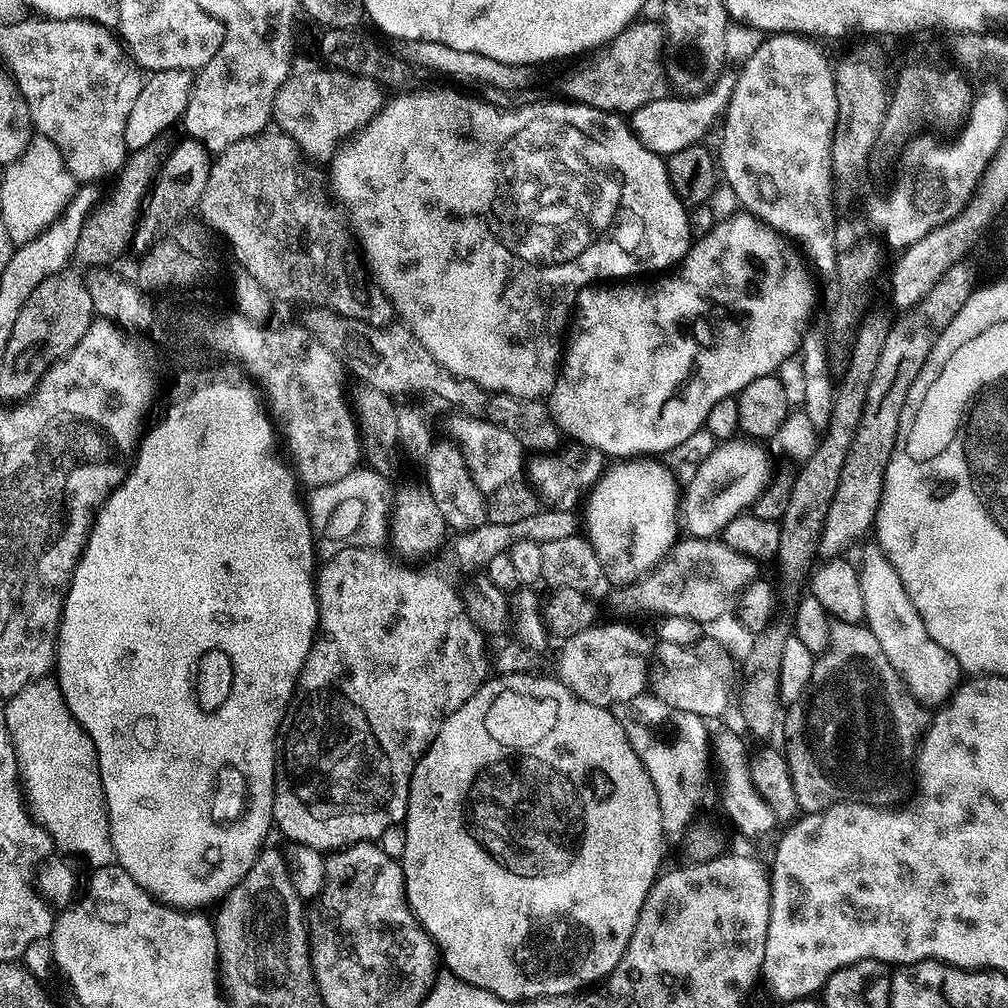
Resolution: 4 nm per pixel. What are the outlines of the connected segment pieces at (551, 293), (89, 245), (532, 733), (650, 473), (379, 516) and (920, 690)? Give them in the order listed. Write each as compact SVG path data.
M448 88L426 91L401 91L393 95L372 119L340 144L330 161L331 195L342 205L347 223L362 249L366 267L376 287L391 304L393 313L413 332L418 342L450 370L450 374L470 378L470 382L478 382L487 392L504 392L518 400L547 397L562 363L562 337L569 327L577 292L597 282L660 274L679 265L694 240L688 225L689 209L670 186L667 163L646 150L629 125L620 121L623 119L619 115L575 102L541 102L505 110L495 108L487 99L475 100Z
M164 133L152 146L133 152L125 159L113 179L112 190L97 201L82 226L72 259L74 264L85 268L109 267L127 250L133 236L136 236L140 213L160 169L163 154L173 145L174 140L170 137L169 133Z
M523 672L512 675L493 675L491 678L485 679L484 685L461 708L454 710L454 714L450 714L445 718L444 724L434 738L434 742L416 764L416 769L410 782L408 813L404 816L402 825L402 831L404 831L404 856L402 855L402 863L404 865L404 889L408 895L408 905L411 906L412 913L418 918L420 925L432 937L432 943L436 945L439 955L442 957L443 967L445 964L448 967L445 969L451 975L466 981L467 984L474 984L504 999L568 996L569 994L579 993L581 990L587 989L589 986L607 978L614 970L614 966L618 966L618 962L634 934L634 926L638 922L638 914L642 910L642 902L646 902L646 894L652 889L652 883L656 881L656 877L661 875L662 867L660 868L660 863L664 860L664 843L666 843L666 837L662 830L662 810L658 802L656 784L650 778L647 770L645 770L642 761L638 758L634 746L630 746L630 742L626 738L626 730L622 730L615 711L612 708L594 706L590 702L578 699L566 685L560 683L559 679L553 678L551 675L549 675L550 677L532 675Z
M624 458L605 467L583 501L582 532L597 555L601 573L616 586L643 580L672 551L678 539L681 489L667 463L656 458Z
M357 466L346 478L311 489L306 496L306 513L312 528L312 542L321 557L327 558L347 548L374 548L383 545L388 533L390 488L381 473Z
M873 550L865 554L864 565L859 565L858 573L864 603L863 623L872 631L874 638L878 638L878 646L882 646L882 654L886 654L886 662L890 662L890 666L894 666L894 670L902 678L907 695L924 706L947 705L962 683L961 666L949 652L938 646L938 642L934 642L934 638L930 638L926 630L926 622L922 622L914 602L910 602L910 594L906 594L902 586L902 578L898 578L898 570L894 570L894 566L885 558L883 552Z

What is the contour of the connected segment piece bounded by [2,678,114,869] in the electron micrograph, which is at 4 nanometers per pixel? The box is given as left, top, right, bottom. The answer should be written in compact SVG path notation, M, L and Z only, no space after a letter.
M55 679L33 680L18 694L7 697L2 711L6 714L8 737L16 747L16 770L26 807L33 820L48 831L48 837L61 853L73 852L85 856L93 869L113 863L112 839L108 829L108 807L104 801L104 787L98 766L98 754L88 732L70 712Z

